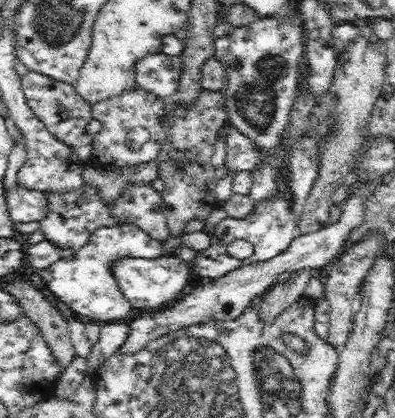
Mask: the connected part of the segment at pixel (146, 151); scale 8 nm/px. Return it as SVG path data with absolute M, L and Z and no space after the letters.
M136 87L91 106L92 118L100 121L102 128L98 134L93 135L92 158L86 161L86 165L106 172L136 166L138 163L154 162L166 140L166 131L160 121L164 114L164 99Z

